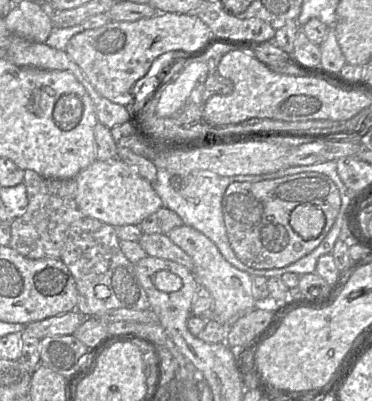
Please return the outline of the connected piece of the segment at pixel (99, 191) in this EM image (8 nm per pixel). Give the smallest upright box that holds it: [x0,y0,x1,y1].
[75,159,162,227]

